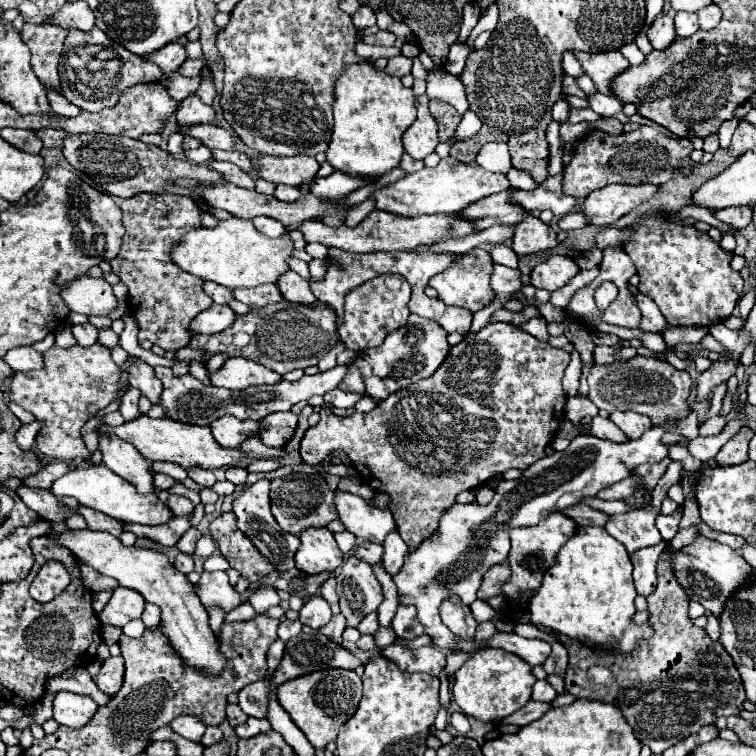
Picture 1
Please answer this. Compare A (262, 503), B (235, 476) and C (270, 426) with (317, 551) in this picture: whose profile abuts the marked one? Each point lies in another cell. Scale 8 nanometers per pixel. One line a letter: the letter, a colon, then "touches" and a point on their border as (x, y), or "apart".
A: touches (297, 550)
B: apart
C: apart

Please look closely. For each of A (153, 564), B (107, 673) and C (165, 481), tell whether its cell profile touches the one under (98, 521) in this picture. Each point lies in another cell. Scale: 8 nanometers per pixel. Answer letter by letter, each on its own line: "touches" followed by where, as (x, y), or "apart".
A: touches (103, 531)
B: apart
C: apart

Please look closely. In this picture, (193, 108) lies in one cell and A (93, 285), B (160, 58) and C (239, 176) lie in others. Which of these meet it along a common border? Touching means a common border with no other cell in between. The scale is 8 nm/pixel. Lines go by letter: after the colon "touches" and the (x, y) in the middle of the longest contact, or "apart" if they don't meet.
A: apart
B: apart
C: apart

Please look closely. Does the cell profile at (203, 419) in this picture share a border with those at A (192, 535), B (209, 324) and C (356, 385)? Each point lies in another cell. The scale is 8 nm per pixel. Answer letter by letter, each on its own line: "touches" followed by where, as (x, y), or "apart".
A: apart
B: apart
C: touches (344, 376)

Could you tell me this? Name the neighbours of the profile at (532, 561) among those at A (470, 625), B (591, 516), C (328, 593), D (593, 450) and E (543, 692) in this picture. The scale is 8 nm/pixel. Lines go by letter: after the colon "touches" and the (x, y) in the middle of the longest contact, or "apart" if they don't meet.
A: apart
B: touches (568, 517)
C: apart
D: touches (524, 527)
E: apart

